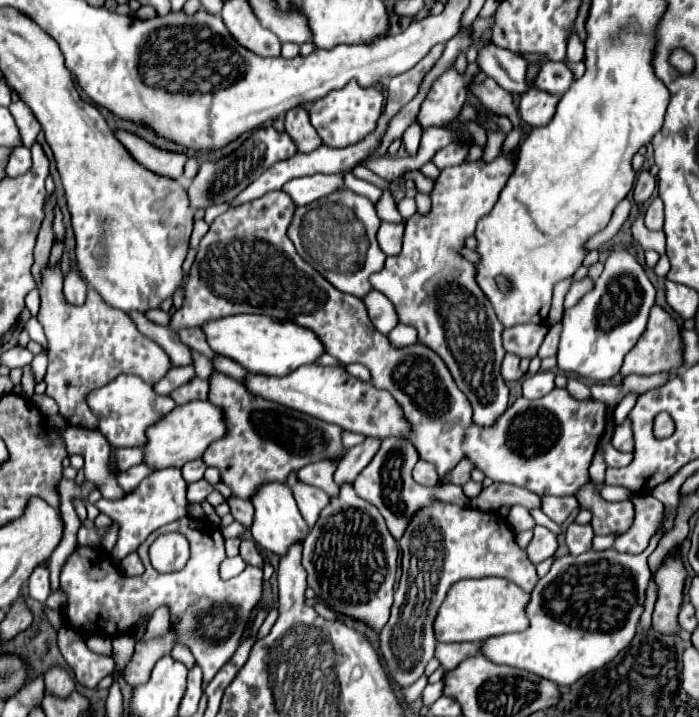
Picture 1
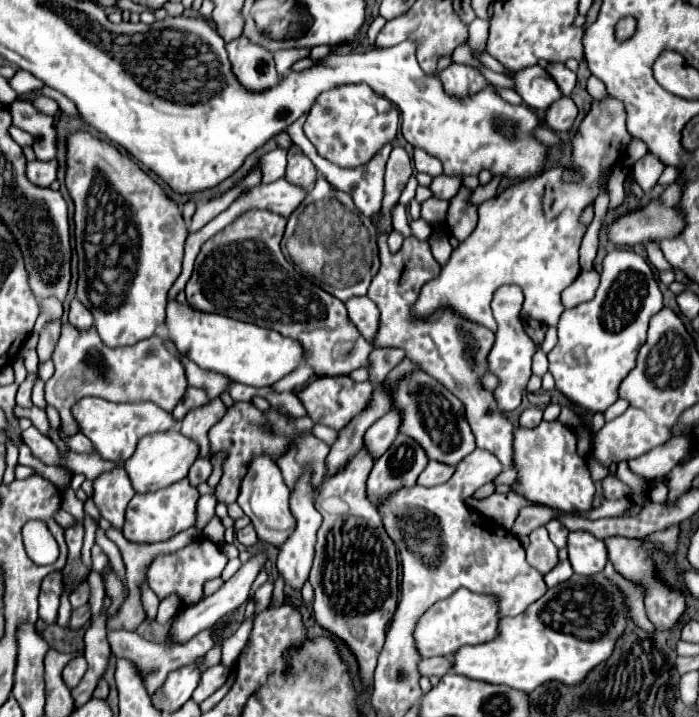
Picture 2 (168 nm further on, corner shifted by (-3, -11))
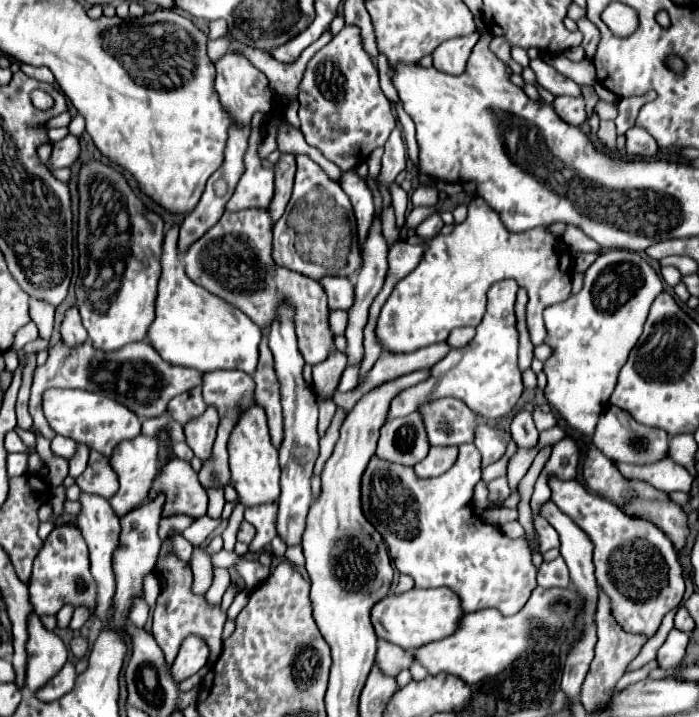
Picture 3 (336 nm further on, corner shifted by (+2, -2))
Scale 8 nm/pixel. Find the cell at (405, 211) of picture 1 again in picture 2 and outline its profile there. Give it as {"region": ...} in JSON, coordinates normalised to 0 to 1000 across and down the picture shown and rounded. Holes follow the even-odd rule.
{"region":[[[604,304],[589,307],[589,310],[587,310],[587,318],[589,318],[589,326],[592,326],[595,332],[604,332],[604,335],[612,335],[612,329],[618,326],[618,315],[615,315],[609,307],[604,307]]]}

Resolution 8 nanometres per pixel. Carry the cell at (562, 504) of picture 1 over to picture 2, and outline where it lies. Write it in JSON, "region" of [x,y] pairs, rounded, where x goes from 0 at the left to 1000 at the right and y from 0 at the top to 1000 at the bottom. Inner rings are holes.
{"region":[[[790,725],[781,731],[781,739],[787,745],[787,753],[798,762],[798,764],[807,764],[810,762],[810,753],[813,753],[813,736],[801,728],[801,725]]]}

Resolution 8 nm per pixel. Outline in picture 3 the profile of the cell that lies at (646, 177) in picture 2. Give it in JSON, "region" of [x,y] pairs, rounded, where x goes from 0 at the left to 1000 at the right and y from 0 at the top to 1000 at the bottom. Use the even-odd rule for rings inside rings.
{"region":[[[903,177],[897,185],[897,213],[908,219],[937,219],[940,216],[940,199],[937,194],[917,177]]]}

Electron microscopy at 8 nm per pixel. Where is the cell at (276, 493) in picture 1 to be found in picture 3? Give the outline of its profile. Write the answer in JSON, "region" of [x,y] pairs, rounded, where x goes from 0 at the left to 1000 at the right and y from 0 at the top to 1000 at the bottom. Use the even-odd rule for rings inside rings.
{"region":[[[365,565],[359,570],[353,570],[339,593],[330,601],[328,618],[328,649],[330,649],[330,671],[333,679],[342,688],[342,699],[351,707],[362,707],[362,704],[373,704],[373,702],[388,702],[399,693],[399,646],[396,646],[396,623],[388,618],[385,609],[385,598],[382,598],[382,579],[379,573]]]}

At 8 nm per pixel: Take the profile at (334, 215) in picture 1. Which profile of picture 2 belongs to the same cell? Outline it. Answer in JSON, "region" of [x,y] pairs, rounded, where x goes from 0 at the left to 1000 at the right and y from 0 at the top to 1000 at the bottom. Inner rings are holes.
{"region":[[[455,245],[452,259],[441,268],[435,285],[411,305],[402,347],[409,361],[421,365],[435,385],[489,421],[506,413],[521,413],[532,385],[544,374],[538,318],[506,287],[501,273],[481,268],[481,262],[461,245]]]}

